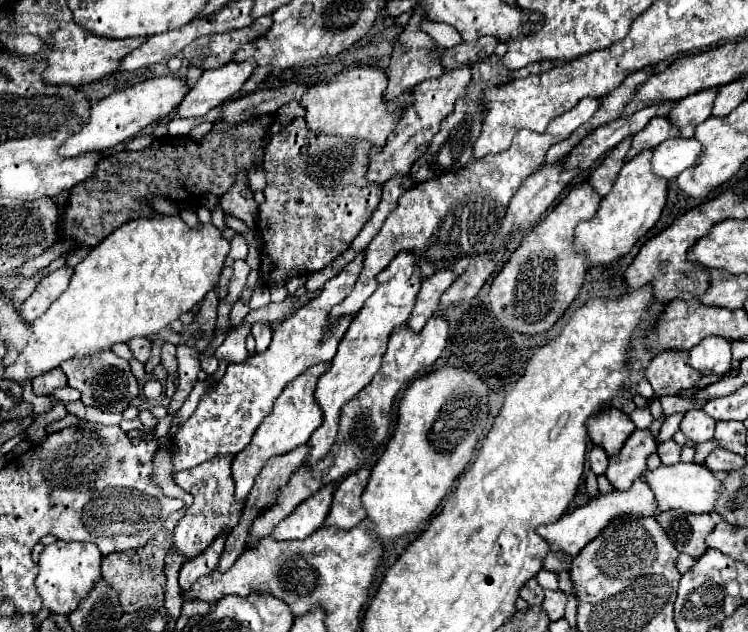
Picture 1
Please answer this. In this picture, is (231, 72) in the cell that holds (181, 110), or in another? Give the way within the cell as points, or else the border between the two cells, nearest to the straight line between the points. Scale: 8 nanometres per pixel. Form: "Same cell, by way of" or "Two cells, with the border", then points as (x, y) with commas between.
Same cell, by way of (205, 90)

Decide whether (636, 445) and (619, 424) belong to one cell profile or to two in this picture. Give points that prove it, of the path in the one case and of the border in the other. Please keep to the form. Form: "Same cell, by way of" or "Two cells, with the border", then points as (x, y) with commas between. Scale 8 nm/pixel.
Two cells, with the border (609, 458), (618, 456), (628, 437), (637, 428)

